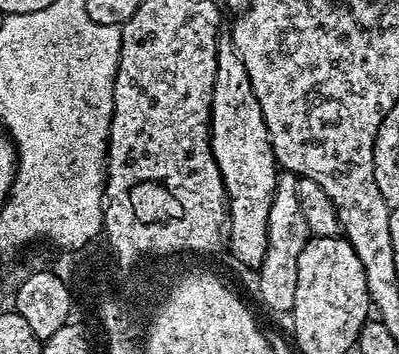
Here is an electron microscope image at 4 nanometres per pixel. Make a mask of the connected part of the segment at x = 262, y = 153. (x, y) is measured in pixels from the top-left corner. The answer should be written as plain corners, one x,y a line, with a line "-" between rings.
230,37
220,38
217,49
217,77
213,85
213,101
211,102
211,148
217,161
217,169
221,169
221,179
227,194
227,225
225,239
231,243
231,251
239,263
251,269
258,269
263,263
267,248
267,226
269,225
269,205
273,205
277,164
271,148
271,138
265,125
265,117
261,113
261,105
257,105
257,97
253,93
253,85
249,81
249,73
245,73
245,61
237,53

